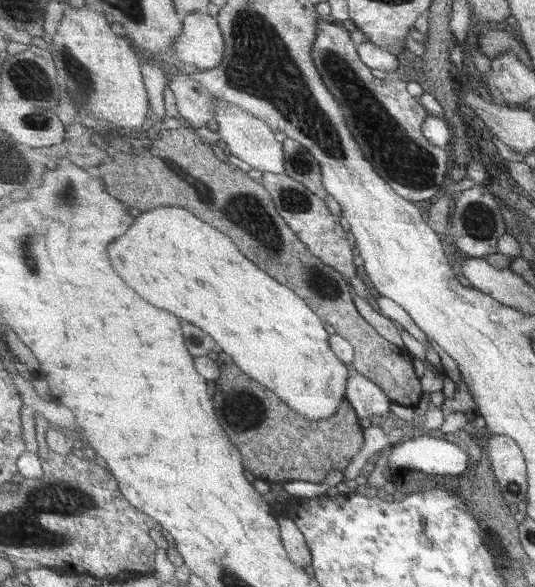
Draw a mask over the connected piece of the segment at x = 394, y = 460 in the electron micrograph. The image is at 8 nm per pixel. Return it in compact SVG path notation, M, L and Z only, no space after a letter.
M429 435L419 437L406 437L402 442L395 444L387 450L387 467L393 469L407 468L419 470L426 474L463 474L469 468L469 454L463 445L456 441L448 442L444 438Z

